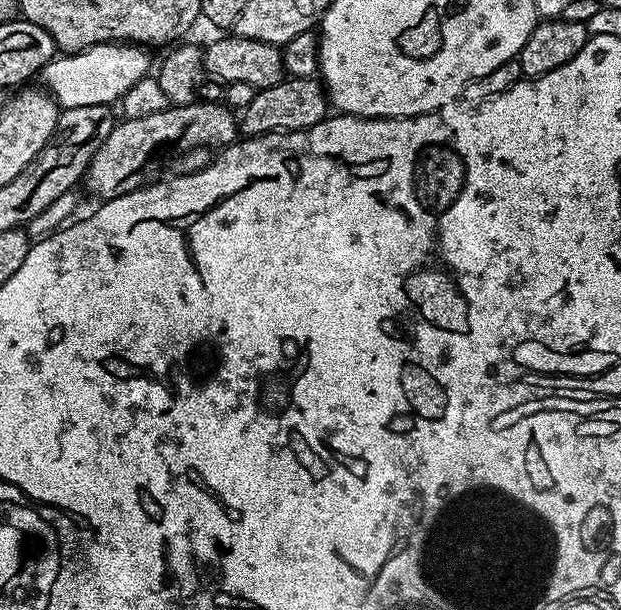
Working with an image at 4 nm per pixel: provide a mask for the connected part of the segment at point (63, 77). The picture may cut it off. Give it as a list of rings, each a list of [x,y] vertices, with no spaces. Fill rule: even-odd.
[[[96,44],[82,52],[61,54],[45,67],[44,87],[62,109],[75,106],[116,105],[127,90],[134,88],[149,72],[149,56],[135,44]]]

